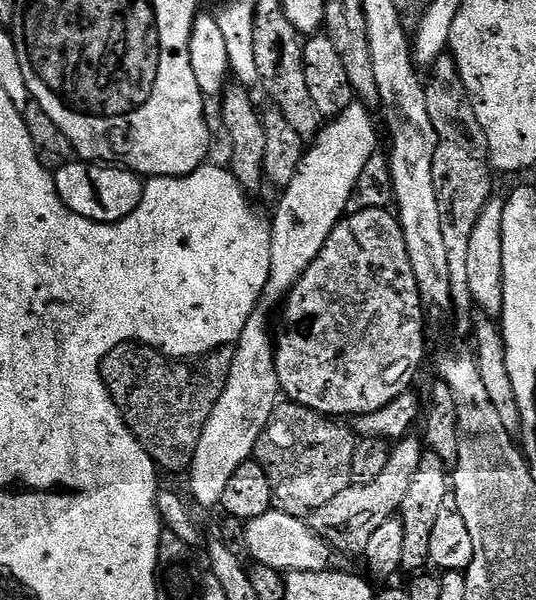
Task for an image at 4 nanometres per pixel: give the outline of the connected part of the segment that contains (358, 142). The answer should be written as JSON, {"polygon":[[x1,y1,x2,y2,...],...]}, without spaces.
{"polygon":[[355,100,340,116,329,119,319,129,317,138,309,143,308,149,303,153,302,162,298,165,296,176,281,191,282,199,278,202,278,211,272,217,270,228,270,275,268,284,262,293,262,301,258,309,252,312,248,324,244,324,244,332,238,337,233,347,234,359,232,368,228,372,228,384,216,400,216,408,212,408,212,416,208,416,208,424,204,424,204,432,200,436,200,444,196,444,196,456,192,460,188,477,190,477,190,494,202,506,217,507,224,496,224,487,240,464,251,461,254,449,260,440,260,432,268,424,272,412,277,408,280,401,280,387,276,376,276,364,274,363,275,339,272,337,272,326,270,330,270,309,281,303,286,295,298,281,300,276,316,260,316,256,324,248,332,228,336,228,338,221,347,213,346,205,356,188,356,180,360,180,360,172,364,172,364,164,379,149,378,130,374,127,373,118,364,110,361,101]]}

